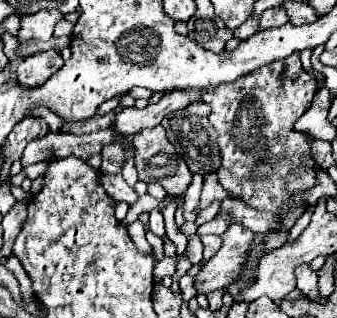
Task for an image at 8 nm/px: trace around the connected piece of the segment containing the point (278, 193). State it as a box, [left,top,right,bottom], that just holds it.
[203,52,317,210]

